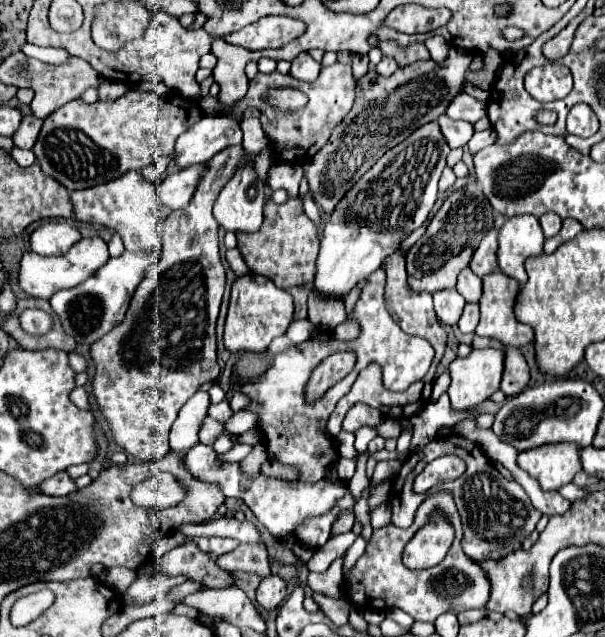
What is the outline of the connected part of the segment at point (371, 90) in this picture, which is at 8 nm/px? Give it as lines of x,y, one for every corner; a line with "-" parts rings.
451,47
445,63
417,61
417,65
397,69
391,77
381,77
375,71
369,71
357,83
355,105
345,121
331,133
321,151
303,163
313,199
325,213
333,211
345,191
349,191
383,153
405,141
421,125
431,123
445,113
449,101
463,87
469,63
471,53

